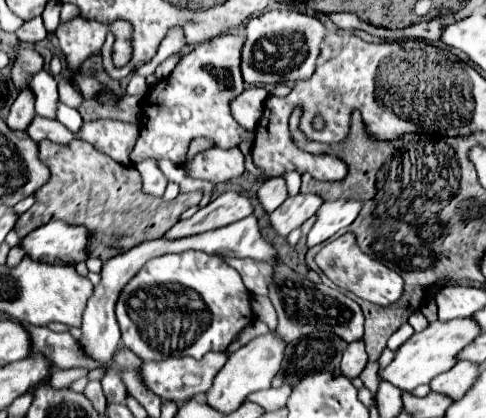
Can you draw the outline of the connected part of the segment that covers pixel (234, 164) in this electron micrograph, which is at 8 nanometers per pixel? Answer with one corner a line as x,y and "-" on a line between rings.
210,148
196,154
190,174
192,178
224,184
244,172
244,154
238,148

